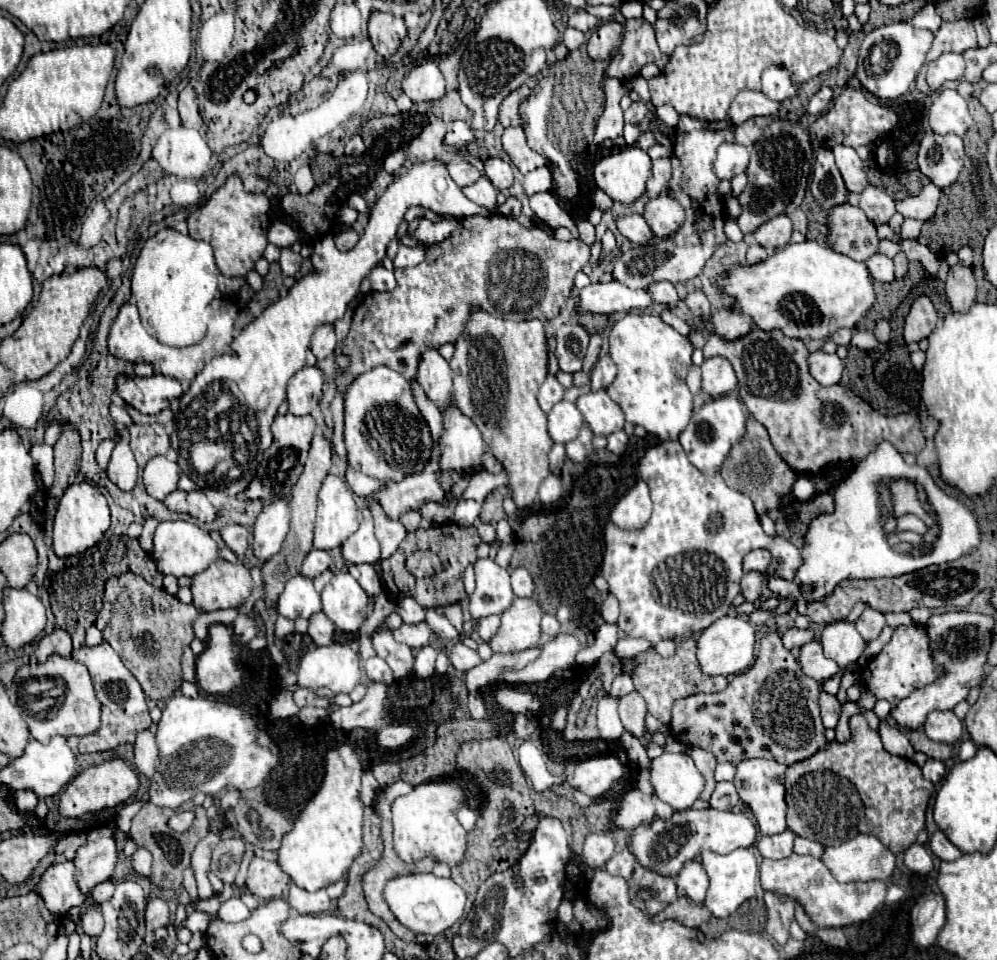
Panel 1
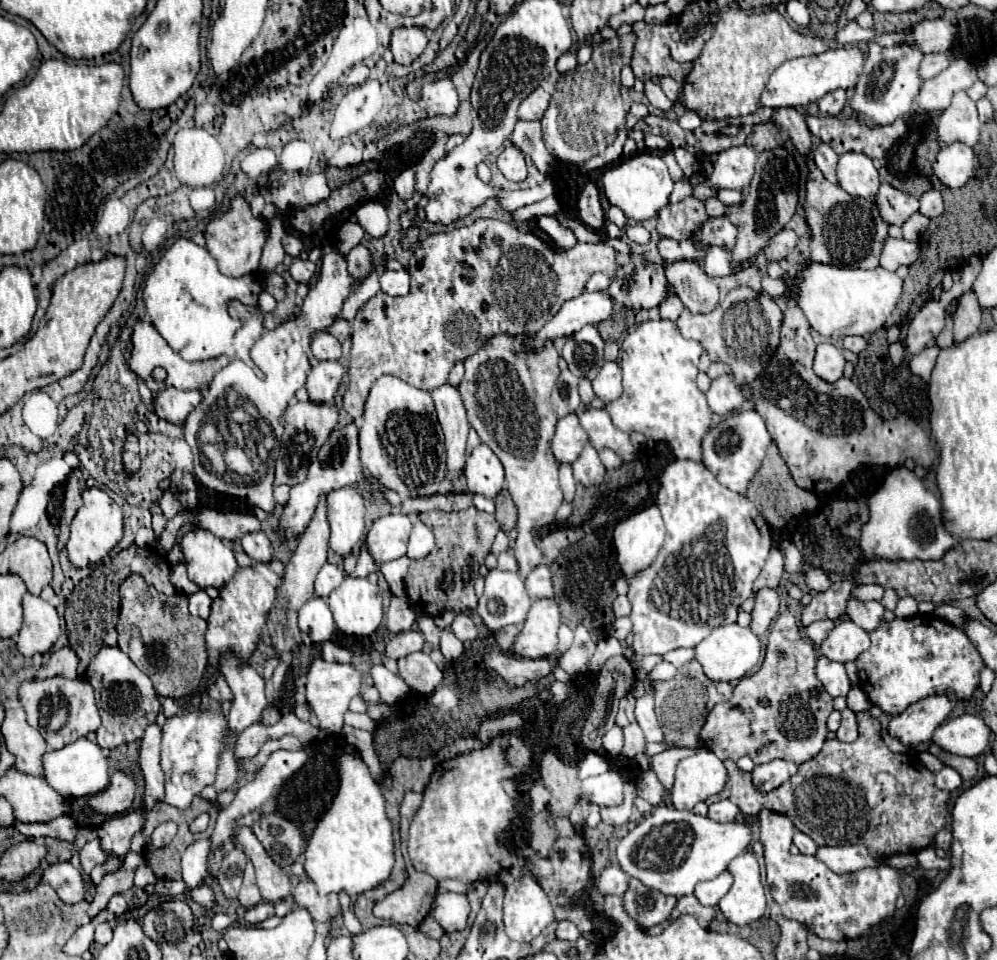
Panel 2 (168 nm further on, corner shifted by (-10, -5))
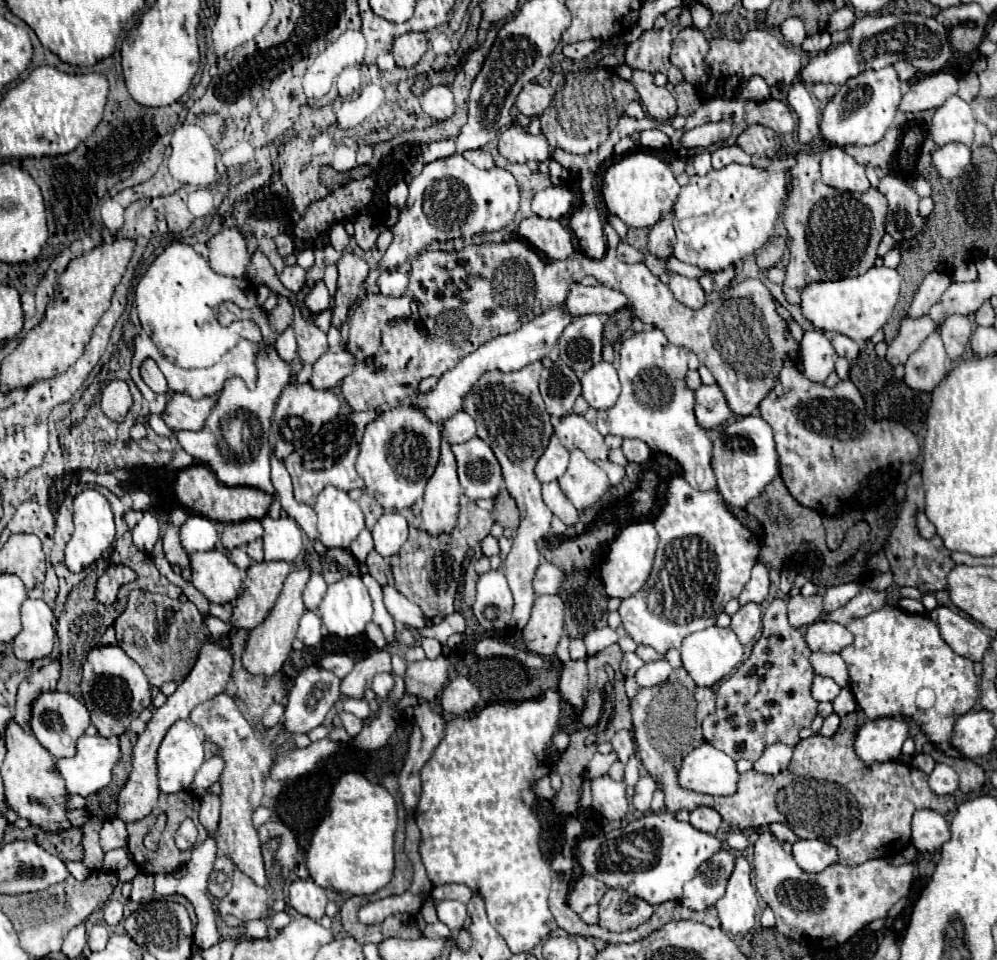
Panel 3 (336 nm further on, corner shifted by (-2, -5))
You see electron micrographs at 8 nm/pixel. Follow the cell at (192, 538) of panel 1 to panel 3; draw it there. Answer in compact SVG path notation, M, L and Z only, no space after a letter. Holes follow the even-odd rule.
M218 549L212 553L196 553L192 557L192 585L210 603L232 603L244 591L242 573L232 561Z

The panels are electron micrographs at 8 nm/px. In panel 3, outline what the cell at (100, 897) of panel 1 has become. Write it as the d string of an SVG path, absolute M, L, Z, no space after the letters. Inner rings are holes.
M110 899L108 905L104 905L102 913L104 913L104 921L108 925L118 925L124 919L124 915L122 915L122 903L118 903L114 899Z

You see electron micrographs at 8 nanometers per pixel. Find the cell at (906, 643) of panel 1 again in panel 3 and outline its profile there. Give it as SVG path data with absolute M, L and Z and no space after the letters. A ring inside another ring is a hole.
M886 605L880 611L874 611L866 617L854 619L846 625L854 635L852 645L840 651L840 657L848 665L850 673L850 691L856 697L856 703L866 713L868 719L880 717L902 717L912 719L920 731L934 743L934 747L948 757L962 757L960 751L950 743L952 729L958 717L968 713L978 699L978 683L974 675L974 663L966 657L956 655L948 643L940 637L938 625L928 615L912 615L898 607ZM924 695L930 695L930 701L924 701Z

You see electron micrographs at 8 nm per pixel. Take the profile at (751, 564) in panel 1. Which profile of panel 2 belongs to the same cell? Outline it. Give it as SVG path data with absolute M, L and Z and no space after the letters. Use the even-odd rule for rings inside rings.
M772 549L768 555L766 565L762 567L762 573L758 575L756 583L754 583L754 591L762 589L762 587L772 587L776 589L780 583L780 577L784 573L784 561L782 561L782 553L780 549Z

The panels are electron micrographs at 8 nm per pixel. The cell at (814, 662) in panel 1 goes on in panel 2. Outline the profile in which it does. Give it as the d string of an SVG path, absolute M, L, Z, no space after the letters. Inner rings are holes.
M818 655L818 661L816 661L816 677L820 679L820 683L824 685L824 689L832 695L832 697L838 697L838 695L848 695L850 691L850 679L846 675L846 667L844 663L834 663L834 661L828 661L824 655Z

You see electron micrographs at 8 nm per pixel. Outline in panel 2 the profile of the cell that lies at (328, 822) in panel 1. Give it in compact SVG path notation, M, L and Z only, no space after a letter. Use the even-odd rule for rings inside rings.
M348 753L340 755L338 773L340 789L308 839L304 871L316 883L320 895L346 891L352 897L388 879L394 865L394 841L392 825L384 811L384 797L362 757Z

